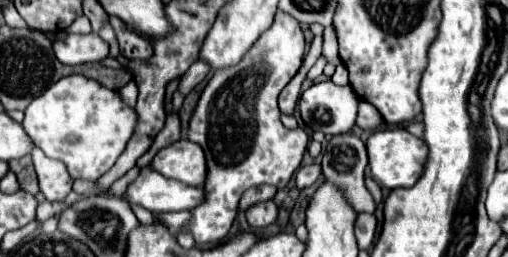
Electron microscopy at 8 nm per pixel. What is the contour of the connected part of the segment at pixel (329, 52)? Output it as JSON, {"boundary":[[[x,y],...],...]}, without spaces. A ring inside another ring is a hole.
{"boundary":[[[333,26],[325,28],[325,32],[323,32],[323,54],[327,56],[329,62],[339,64],[339,54],[337,54],[337,34],[335,34],[335,28],[333,28]]]}

